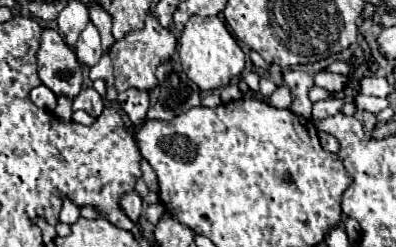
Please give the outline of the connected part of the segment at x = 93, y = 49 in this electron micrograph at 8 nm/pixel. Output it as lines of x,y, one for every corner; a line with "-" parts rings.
91,22
81,32
77,48
75,48
75,54
77,54
79,62
83,62
87,66
93,66
93,64
99,62
103,50
101,50
101,40
99,40
99,30

